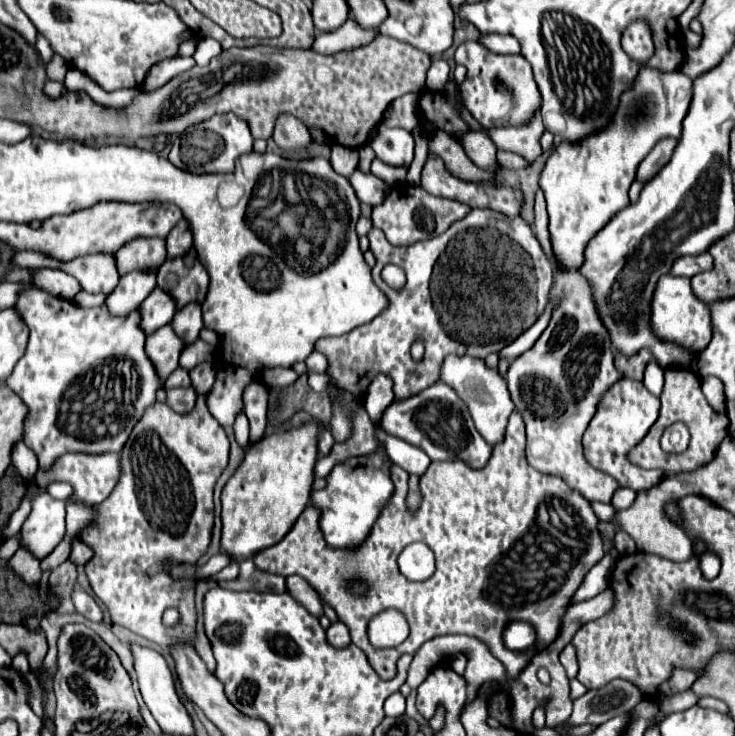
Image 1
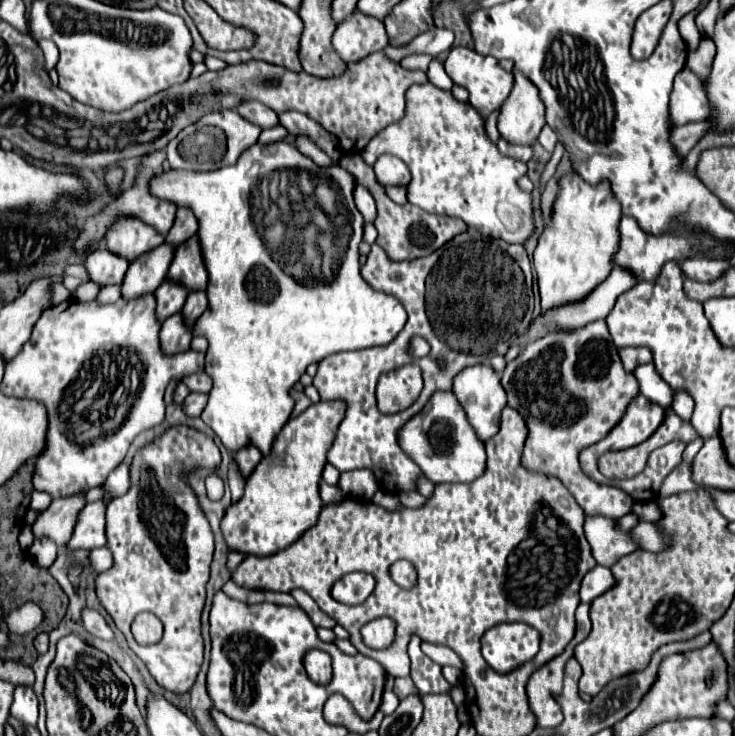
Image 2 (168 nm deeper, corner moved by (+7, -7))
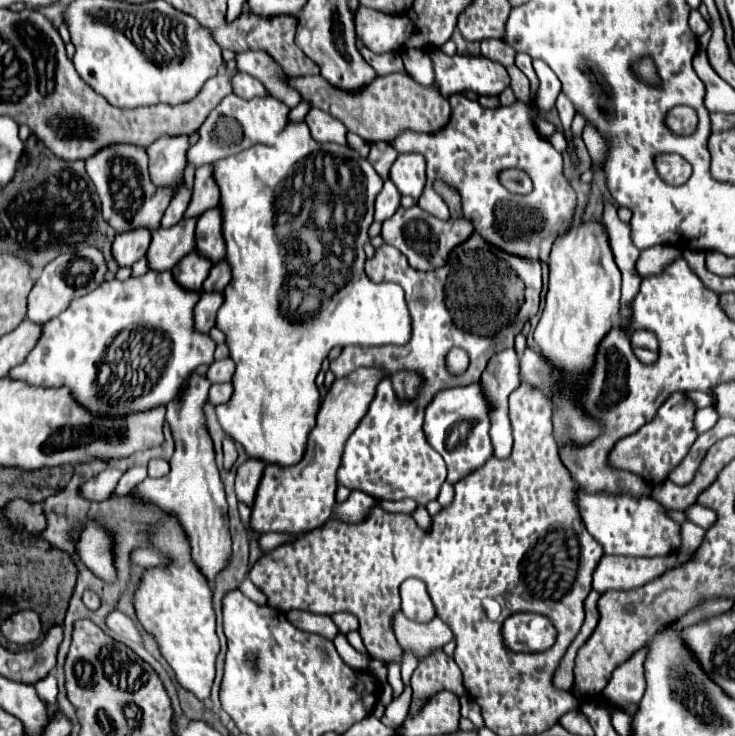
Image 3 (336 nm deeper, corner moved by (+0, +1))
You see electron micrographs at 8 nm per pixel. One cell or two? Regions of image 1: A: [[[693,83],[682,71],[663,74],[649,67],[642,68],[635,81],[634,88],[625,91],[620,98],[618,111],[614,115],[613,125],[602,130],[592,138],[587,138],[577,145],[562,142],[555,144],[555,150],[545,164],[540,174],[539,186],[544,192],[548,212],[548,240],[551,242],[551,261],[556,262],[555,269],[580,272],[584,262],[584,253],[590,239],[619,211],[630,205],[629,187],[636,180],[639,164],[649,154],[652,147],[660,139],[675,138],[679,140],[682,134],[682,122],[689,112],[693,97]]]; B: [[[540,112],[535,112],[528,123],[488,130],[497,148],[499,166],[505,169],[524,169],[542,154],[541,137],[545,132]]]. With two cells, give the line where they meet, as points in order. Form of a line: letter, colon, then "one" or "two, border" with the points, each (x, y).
A: one
B: two, border (497, 150), (516, 151), (528, 163)

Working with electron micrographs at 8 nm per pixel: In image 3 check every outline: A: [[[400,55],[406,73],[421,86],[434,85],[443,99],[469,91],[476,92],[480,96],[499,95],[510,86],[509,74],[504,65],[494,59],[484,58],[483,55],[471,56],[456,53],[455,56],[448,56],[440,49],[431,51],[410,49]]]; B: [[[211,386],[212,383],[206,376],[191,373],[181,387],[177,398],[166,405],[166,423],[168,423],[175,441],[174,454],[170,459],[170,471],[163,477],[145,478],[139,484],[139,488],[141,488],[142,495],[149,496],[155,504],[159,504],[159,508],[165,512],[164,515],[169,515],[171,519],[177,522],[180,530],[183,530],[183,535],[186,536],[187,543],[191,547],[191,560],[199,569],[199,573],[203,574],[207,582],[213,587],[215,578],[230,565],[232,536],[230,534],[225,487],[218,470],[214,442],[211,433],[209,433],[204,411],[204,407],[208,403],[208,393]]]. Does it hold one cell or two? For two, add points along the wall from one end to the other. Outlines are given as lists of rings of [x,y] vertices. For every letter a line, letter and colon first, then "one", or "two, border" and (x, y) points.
A: two, border (428, 51), (433, 70), (434, 84)
B: one

